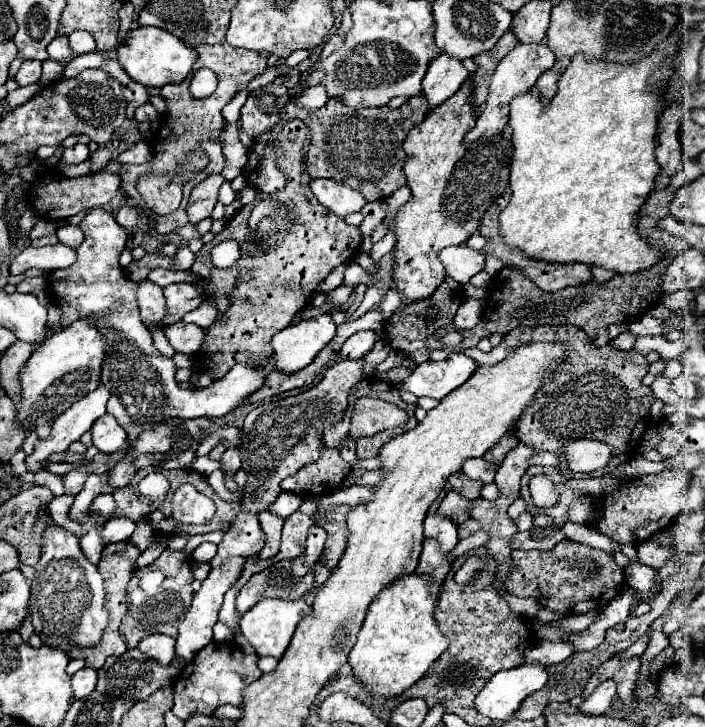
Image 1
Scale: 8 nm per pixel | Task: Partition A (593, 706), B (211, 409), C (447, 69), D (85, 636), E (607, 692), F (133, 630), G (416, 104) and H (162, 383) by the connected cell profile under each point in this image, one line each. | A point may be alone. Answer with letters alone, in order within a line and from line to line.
A E
B H
C
D
F
G

